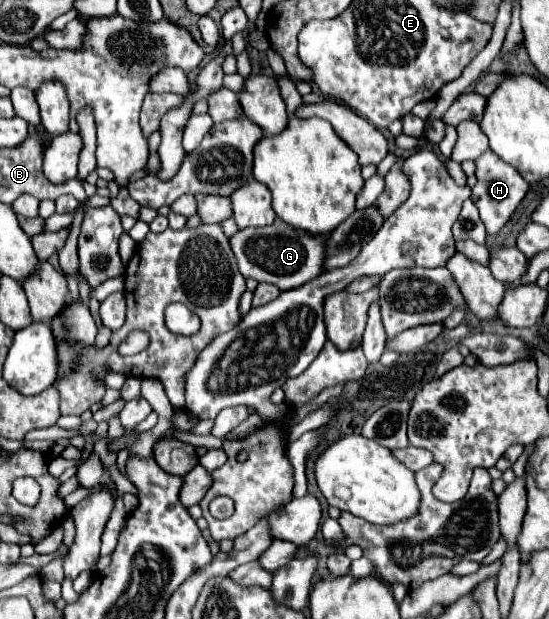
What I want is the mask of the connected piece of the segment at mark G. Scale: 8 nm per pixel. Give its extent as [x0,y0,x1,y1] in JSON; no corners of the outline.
[230,219,324,291]

